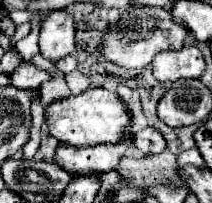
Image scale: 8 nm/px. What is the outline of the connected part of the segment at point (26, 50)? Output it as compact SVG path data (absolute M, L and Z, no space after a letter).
M32 19L32 31L30 31L30 35L16 43L16 49L18 49L18 53L22 55L22 59L26 63L32 63L32 59L38 55L38 31L40 31L40 21Z

